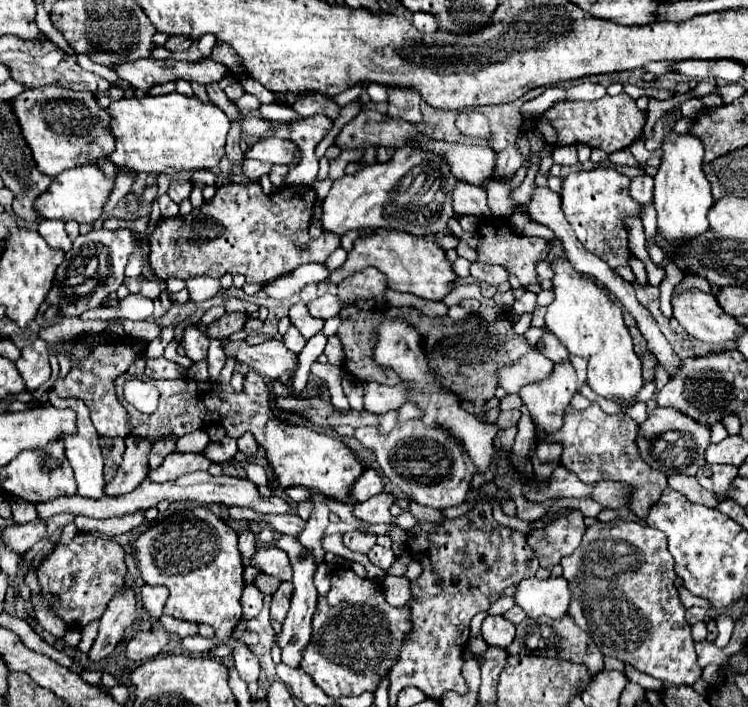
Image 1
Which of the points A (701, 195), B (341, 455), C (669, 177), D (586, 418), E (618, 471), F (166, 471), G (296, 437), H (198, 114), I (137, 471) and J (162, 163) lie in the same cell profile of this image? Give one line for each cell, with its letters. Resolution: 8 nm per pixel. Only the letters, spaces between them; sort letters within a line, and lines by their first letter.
A C
B G
D E
F
H J
I

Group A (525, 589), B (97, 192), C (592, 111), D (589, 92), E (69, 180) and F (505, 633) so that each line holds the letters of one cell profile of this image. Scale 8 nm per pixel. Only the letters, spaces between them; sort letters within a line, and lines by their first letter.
A
B E
C
D
F

